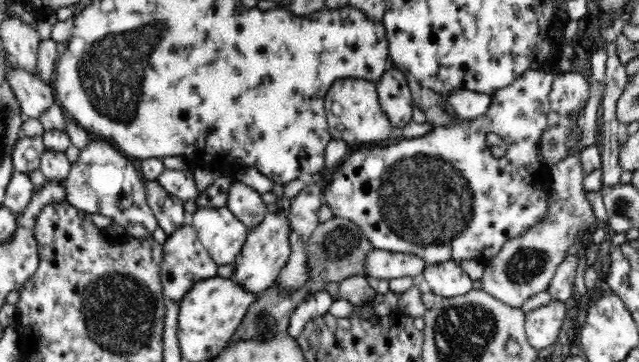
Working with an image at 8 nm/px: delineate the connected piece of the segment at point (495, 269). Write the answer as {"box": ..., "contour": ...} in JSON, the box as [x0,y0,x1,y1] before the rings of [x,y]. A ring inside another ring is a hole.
{"box":[482,138,599,309],"contour":[[[575,138],[568,140],[572,154],[550,170],[548,210],[544,216],[535,220],[521,235],[509,238],[488,262],[482,263],[483,291],[508,306],[520,309],[528,298],[546,292],[558,266],[569,259],[568,254],[574,254],[578,236],[593,231],[599,225],[592,204],[583,192],[584,176],[579,165],[580,152],[575,150],[576,143]]]}

